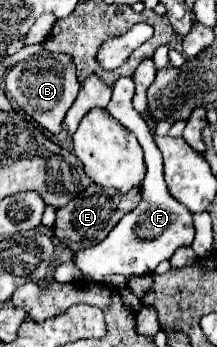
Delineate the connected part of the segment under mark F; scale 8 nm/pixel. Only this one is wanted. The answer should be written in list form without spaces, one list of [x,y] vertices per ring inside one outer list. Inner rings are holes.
[[[118,78],[116,84],[112,86],[108,112],[112,118],[116,118],[124,128],[128,128],[138,138],[144,150],[148,172],[142,182],[140,204],[132,212],[128,212],[100,244],[86,248],[74,256],[76,266],[86,274],[86,278],[92,278],[94,282],[102,282],[104,276],[108,274],[124,274],[124,276],[144,276],[146,272],[150,274],[162,260],[170,260],[178,248],[192,246],[192,240],[194,240],[192,212],[184,204],[180,204],[176,198],[172,198],[172,194],[168,192],[164,182],[162,154],[154,142],[152,132],[148,130],[148,124],[134,110],[132,96],[134,96],[132,78]]]

